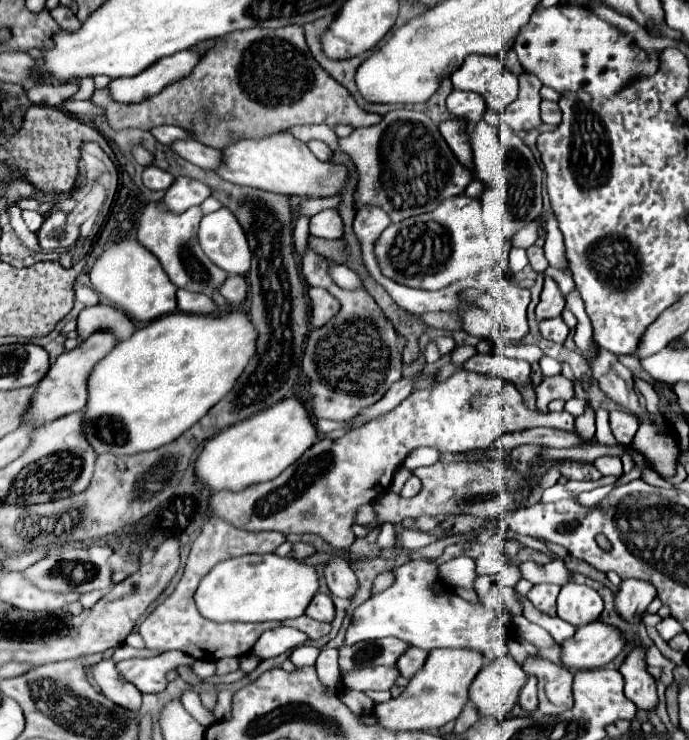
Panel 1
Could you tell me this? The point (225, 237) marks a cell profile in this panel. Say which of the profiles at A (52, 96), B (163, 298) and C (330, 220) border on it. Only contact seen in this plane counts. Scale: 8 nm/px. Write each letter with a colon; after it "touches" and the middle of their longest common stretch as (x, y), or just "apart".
A: apart
B: apart
C: apart

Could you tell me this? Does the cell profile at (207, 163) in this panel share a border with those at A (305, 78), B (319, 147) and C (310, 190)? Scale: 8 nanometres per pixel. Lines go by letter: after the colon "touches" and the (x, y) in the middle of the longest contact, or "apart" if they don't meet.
A: touches (207, 144)
B: apart
C: touches (223, 162)

